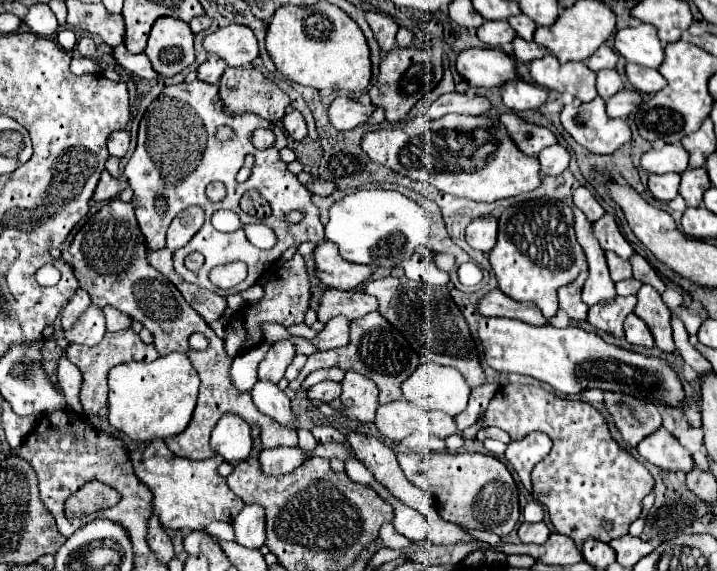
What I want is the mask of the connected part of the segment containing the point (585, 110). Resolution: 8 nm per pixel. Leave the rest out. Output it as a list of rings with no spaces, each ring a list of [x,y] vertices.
[[[596,97],[588,103],[574,99],[560,113],[566,133],[586,147],[590,153],[614,153],[630,141],[630,127],[624,119],[612,119],[604,111],[604,99]]]

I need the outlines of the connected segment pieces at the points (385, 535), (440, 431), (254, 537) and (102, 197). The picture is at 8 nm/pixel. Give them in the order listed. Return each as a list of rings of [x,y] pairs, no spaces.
[[[385,523],[380,531],[379,538],[382,540],[384,547],[391,549],[403,549],[414,544],[414,541],[410,541],[406,537],[396,532],[392,523]]]
[[[430,411],[428,419],[430,419],[430,429],[436,437],[446,439],[446,437],[456,433],[456,425],[454,425],[454,419],[450,415],[446,415],[442,411]]]
[[[246,505],[238,517],[232,521],[236,541],[248,549],[262,547],[266,533],[264,533],[264,509],[260,505]]]
[[[108,171],[102,173],[100,183],[94,191],[94,201],[112,201],[116,199],[124,189],[128,187],[128,183],[124,179],[114,179],[108,175]]]

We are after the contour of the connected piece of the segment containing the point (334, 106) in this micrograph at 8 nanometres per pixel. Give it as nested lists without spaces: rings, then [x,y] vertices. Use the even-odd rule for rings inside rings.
[[[336,97],[328,107],[328,119],[334,129],[350,131],[362,125],[374,111],[374,105],[360,105],[348,97]]]

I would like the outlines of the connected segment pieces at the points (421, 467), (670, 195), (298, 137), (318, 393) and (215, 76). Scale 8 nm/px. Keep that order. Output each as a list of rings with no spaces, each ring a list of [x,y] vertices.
[[[400,453],[398,463],[410,483],[434,489],[436,511],[444,521],[464,529],[490,531],[506,537],[518,523],[518,489],[502,461],[482,453]]]
[[[664,173],[664,175],[650,175],[648,189],[652,195],[660,201],[672,201],[678,195],[678,183],[680,175],[676,173]]]
[[[288,111],[282,119],[282,125],[284,125],[284,131],[286,135],[292,139],[292,141],[302,141],[306,137],[306,121],[302,117],[302,113],[298,111]]]
[[[322,381],[322,383],[316,383],[314,387],[308,389],[310,399],[320,399],[324,403],[336,399],[338,395],[340,395],[340,383],[334,383],[334,381]]]
[[[208,57],[200,67],[198,67],[198,79],[204,83],[218,83],[222,73],[226,69],[226,63],[220,57]]]

